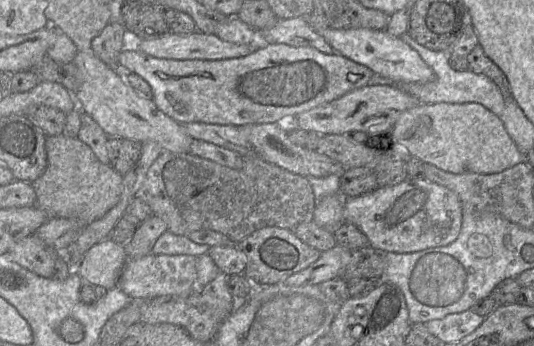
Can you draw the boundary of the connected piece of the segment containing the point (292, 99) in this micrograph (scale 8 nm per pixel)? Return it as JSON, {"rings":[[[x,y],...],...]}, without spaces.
{"rings":[[[129,43],[119,54],[117,67],[145,79],[152,88],[152,99],[157,107],[178,123],[203,122],[234,126],[278,123],[285,116],[296,116],[367,86],[374,75],[368,67],[340,54],[325,54],[312,47],[263,43],[259,43],[246,56],[221,60],[156,58]]]}

